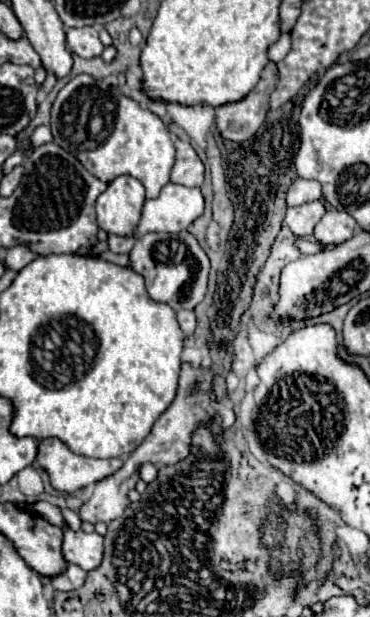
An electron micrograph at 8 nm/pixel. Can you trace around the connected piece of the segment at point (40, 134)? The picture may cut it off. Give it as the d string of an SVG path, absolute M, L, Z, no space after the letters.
M39 126L39 128L35 128L35 132L33 132L33 136L31 136L31 142L33 142L35 148L41 146L41 144L47 144L47 142L51 142L51 140L53 140L53 134L51 134L51 128L49 128L49 126Z

